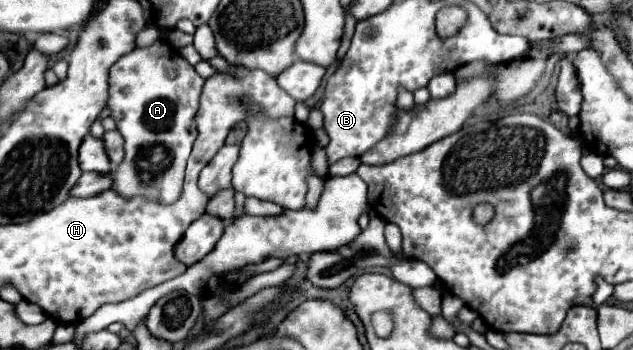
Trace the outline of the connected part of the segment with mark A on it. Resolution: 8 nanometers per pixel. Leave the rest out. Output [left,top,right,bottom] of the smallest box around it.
[108,41,204,205]

